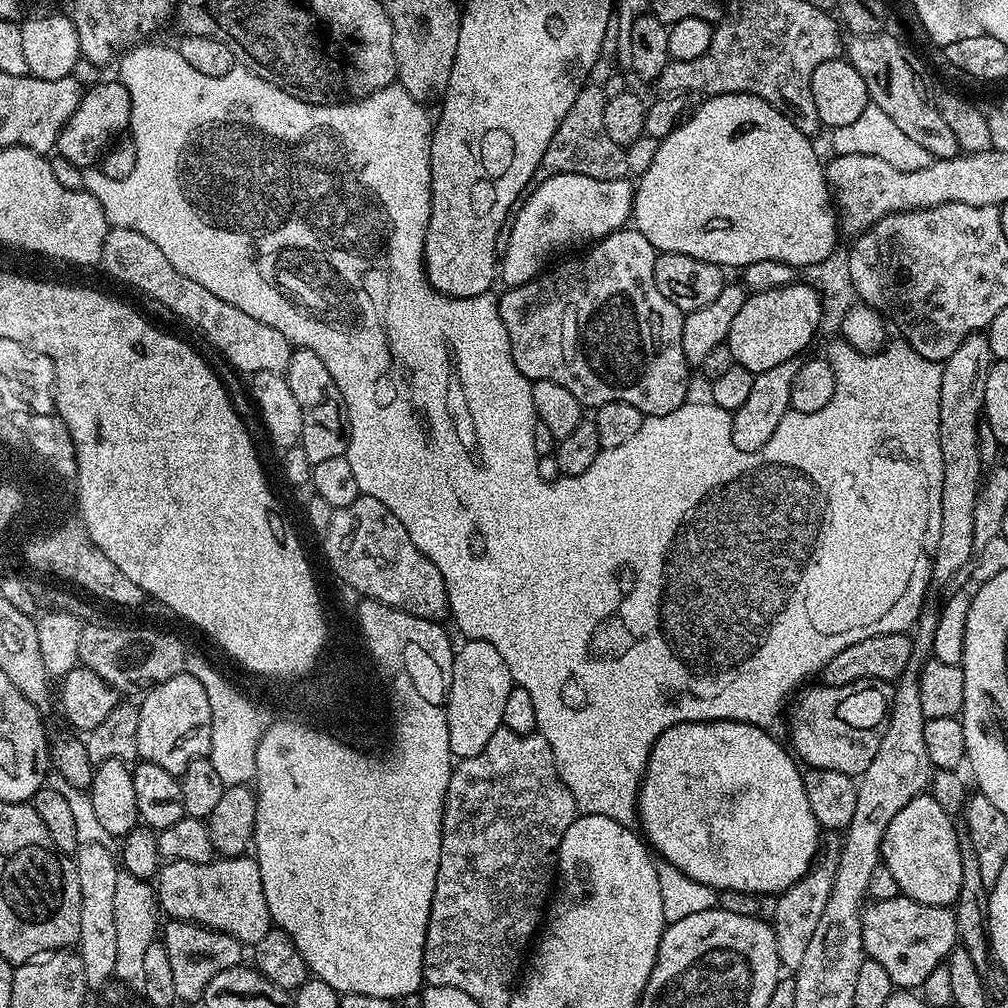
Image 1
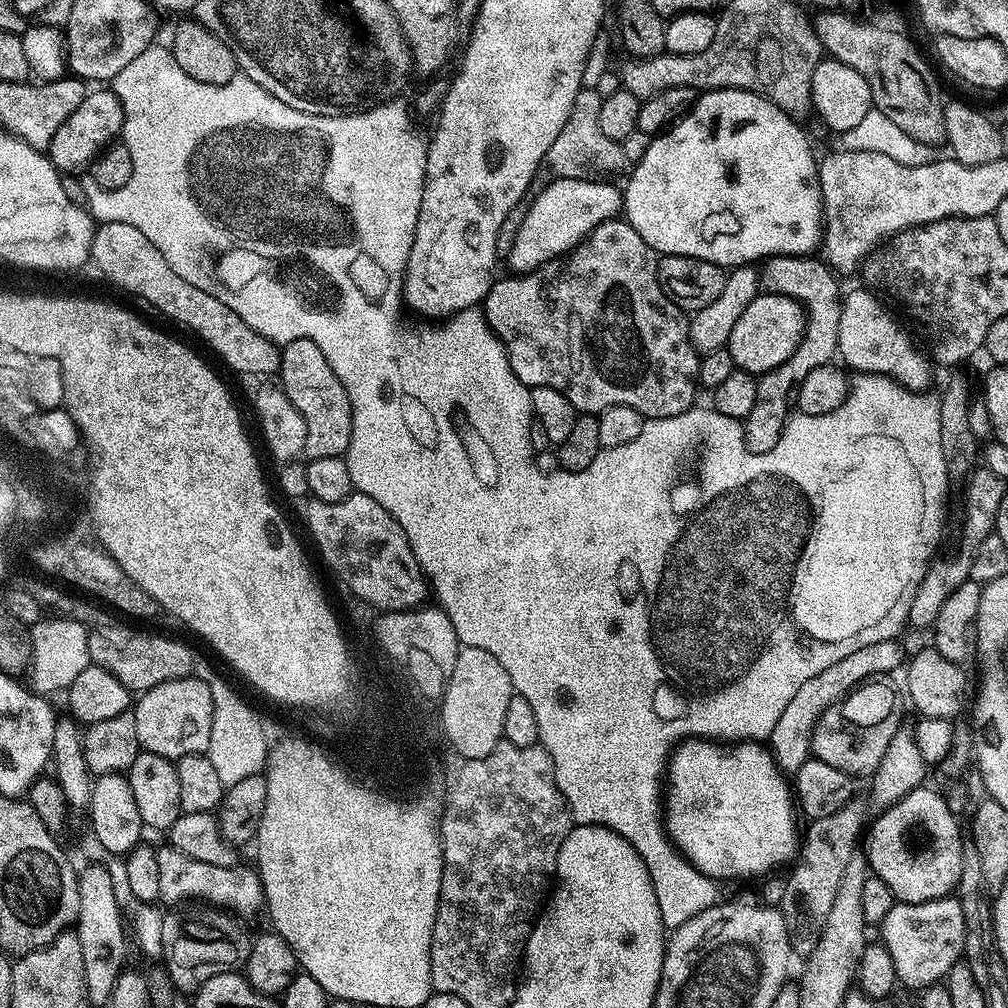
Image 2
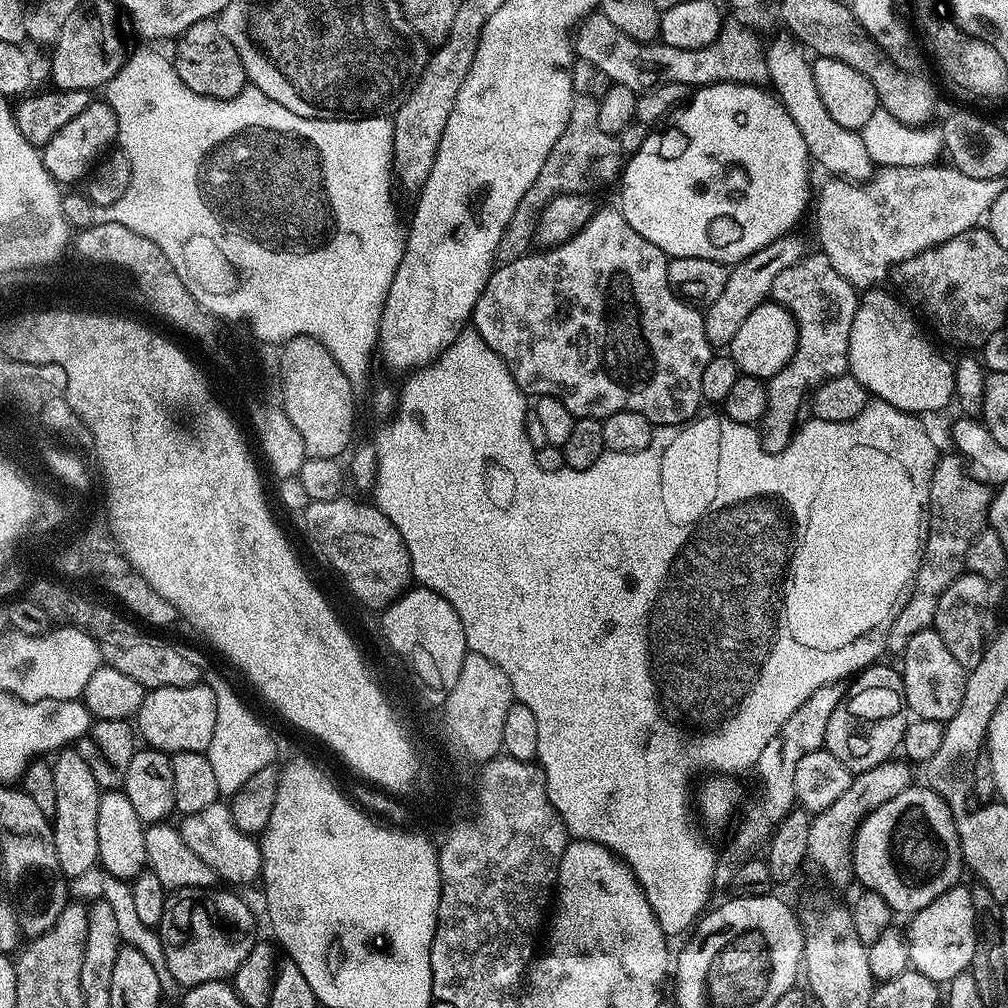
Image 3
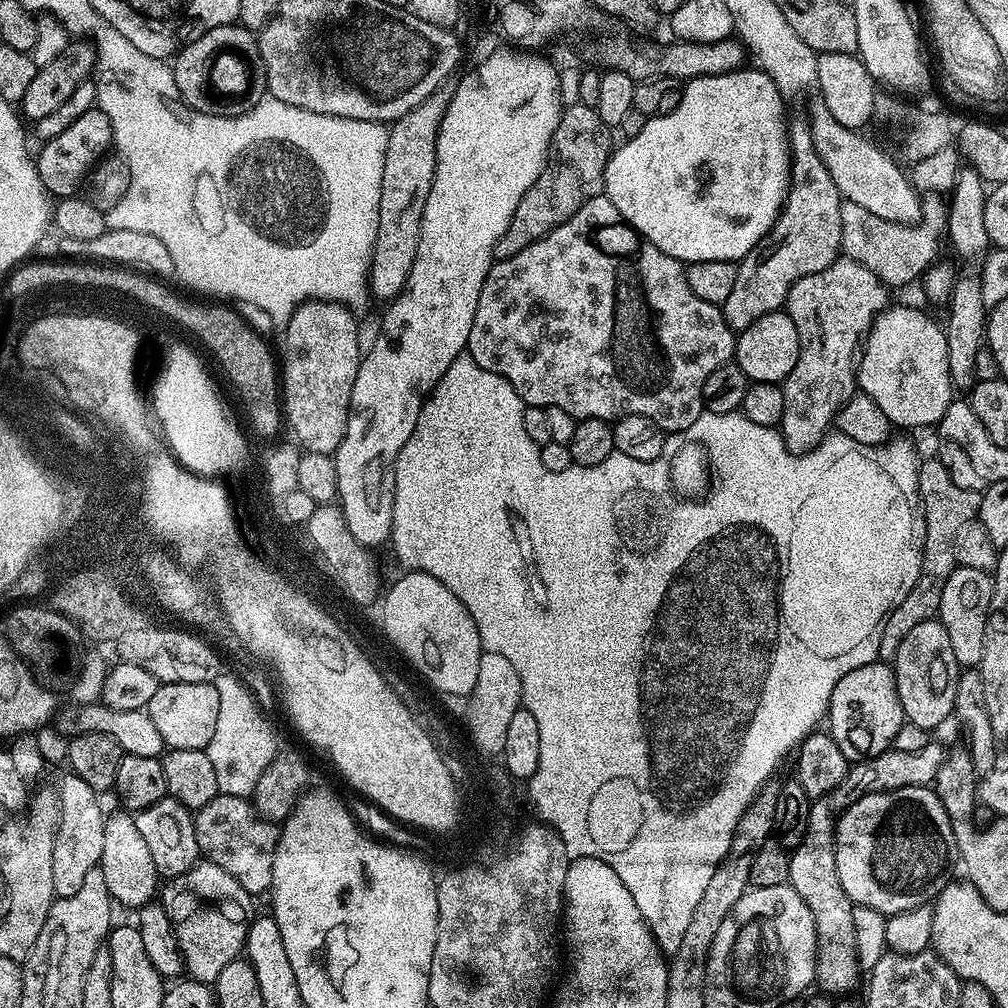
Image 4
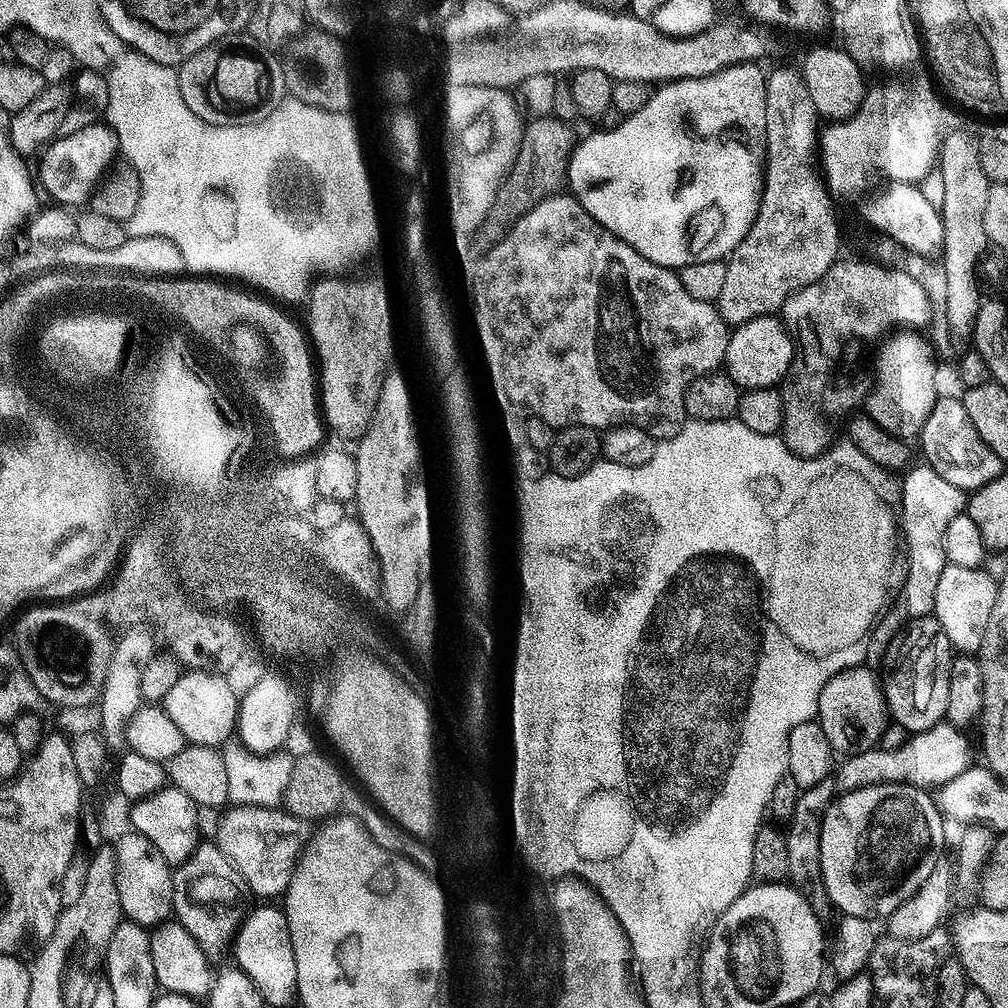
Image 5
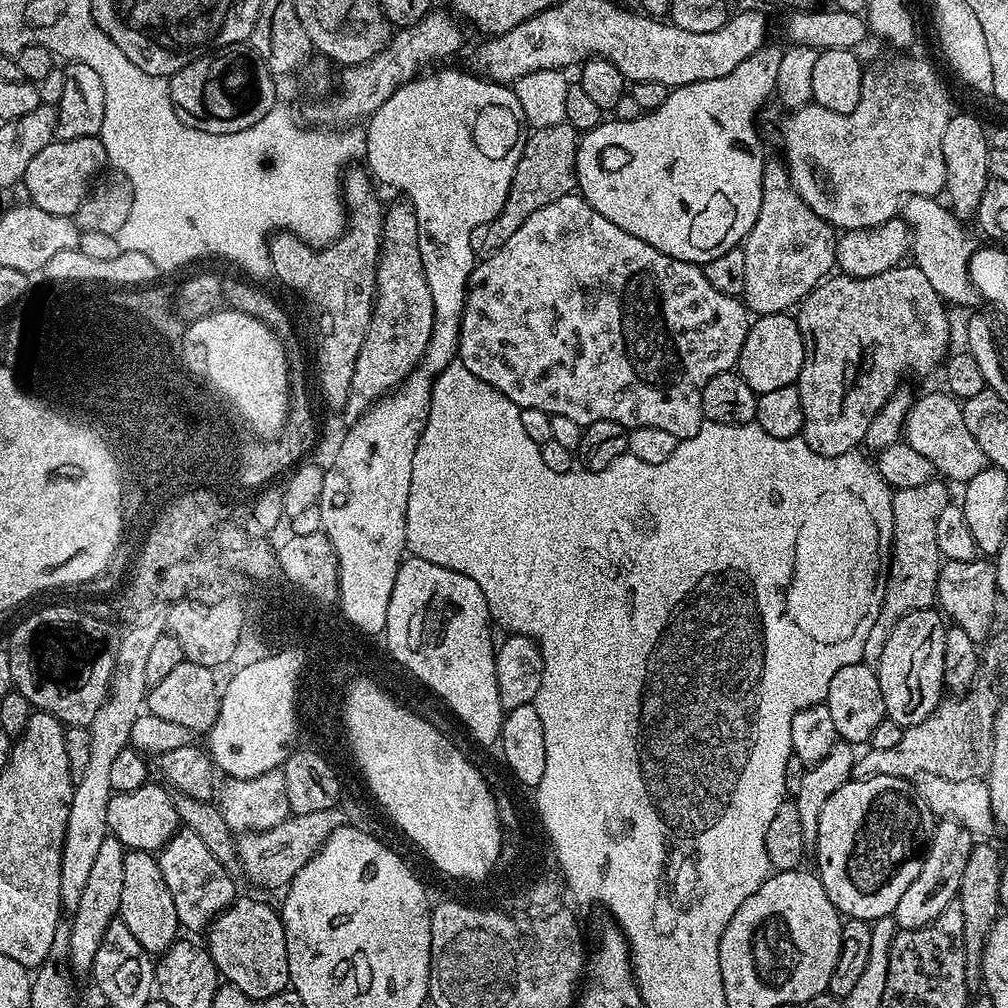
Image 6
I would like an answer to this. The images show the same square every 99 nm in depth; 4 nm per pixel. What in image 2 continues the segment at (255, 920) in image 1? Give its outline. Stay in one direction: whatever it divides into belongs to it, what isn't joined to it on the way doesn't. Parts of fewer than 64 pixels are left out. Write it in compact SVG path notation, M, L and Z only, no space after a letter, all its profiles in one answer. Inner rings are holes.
M171 846L159 849L160 873L162 874L161 897L167 896L192 896L188 898L206 898L207 903L213 906L230 906L236 914L252 912L264 904L264 887L258 879L257 873L240 872L226 866L210 866L200 864L198 858L184 856L182 850ZM232 904L232 905L228 905Z

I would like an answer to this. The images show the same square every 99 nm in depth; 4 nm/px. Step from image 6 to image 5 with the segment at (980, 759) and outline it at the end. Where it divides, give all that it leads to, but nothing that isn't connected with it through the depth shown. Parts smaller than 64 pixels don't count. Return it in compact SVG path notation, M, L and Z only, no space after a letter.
M941 722L935 724L930 730L911 735L905 744L898 746L894 750L886 750L877 746L865 752L853 752L845 759L848 761L841 768L839 765L835 769L834 783L837 793L853 792L859 788L864 788L867 784L913 784L913 782L918 782L918 788L925 790L939 789L941 784L958 778L958 774L962 774L970 766L970 760L968 760L968 740L964 736L967 735L961 729L955 728L947 722Z

